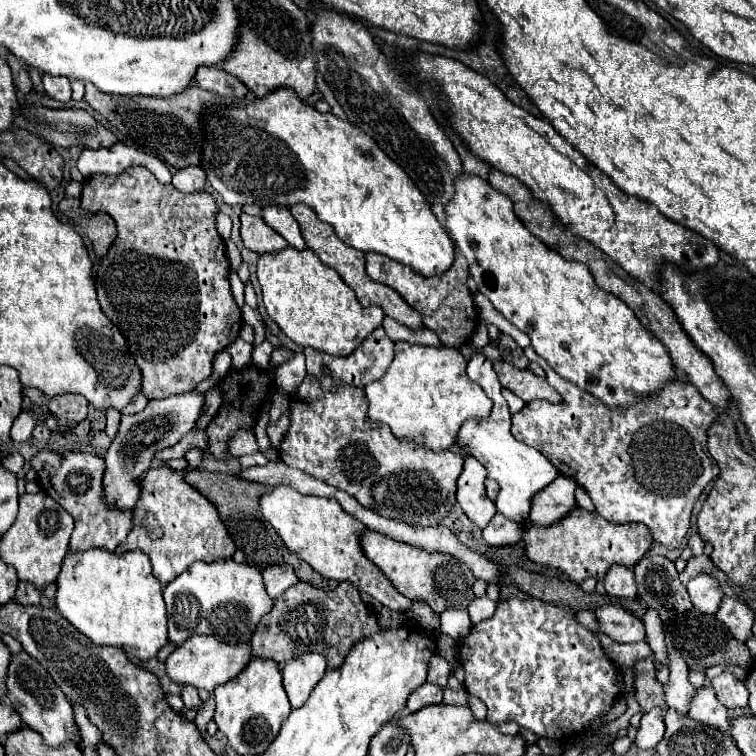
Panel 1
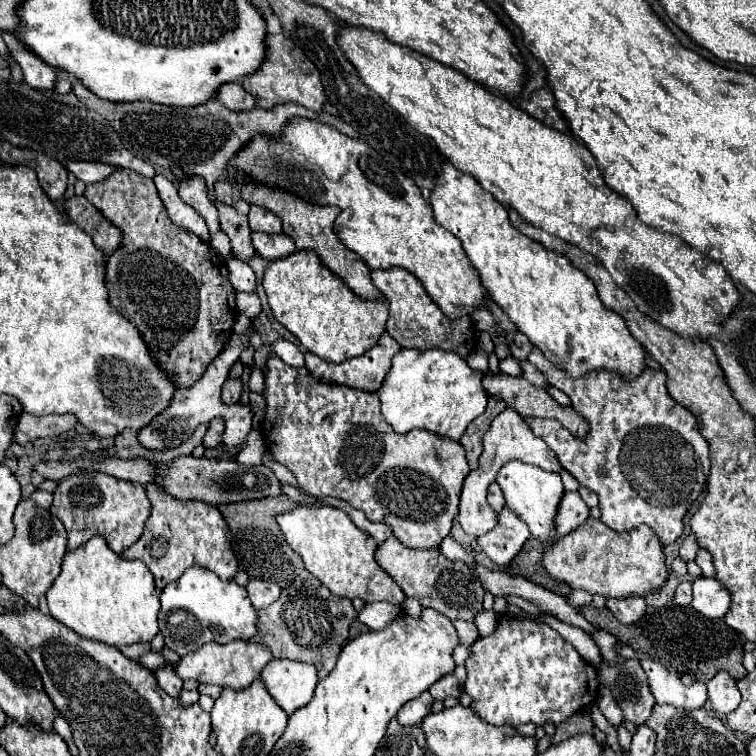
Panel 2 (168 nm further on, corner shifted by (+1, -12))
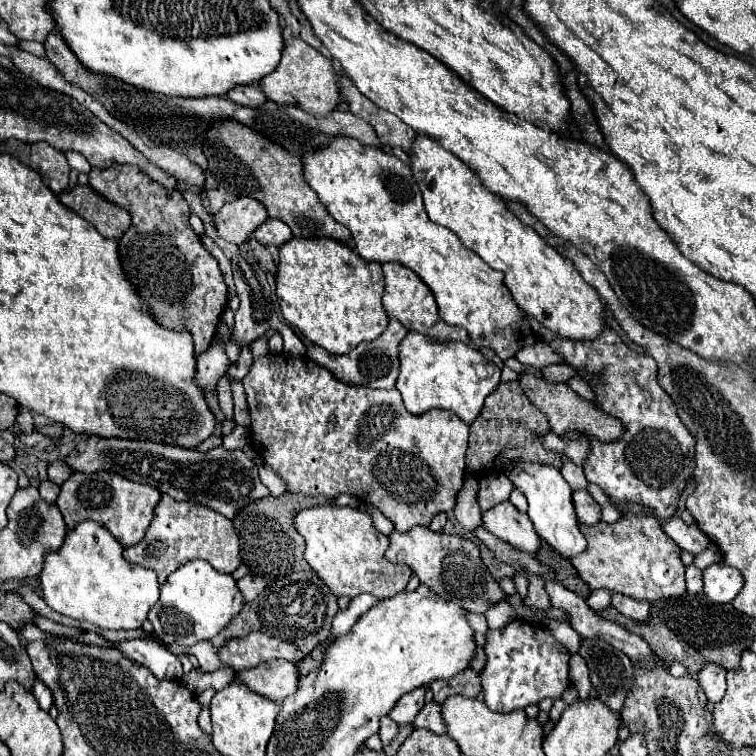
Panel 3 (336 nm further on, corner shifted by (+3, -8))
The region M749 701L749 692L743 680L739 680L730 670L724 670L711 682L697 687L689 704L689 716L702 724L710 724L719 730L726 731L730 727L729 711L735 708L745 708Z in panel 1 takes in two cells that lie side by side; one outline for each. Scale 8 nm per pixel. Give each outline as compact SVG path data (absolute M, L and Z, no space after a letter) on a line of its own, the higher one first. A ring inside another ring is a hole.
M724 670L709 682L714 689L717 700L726 706L728 711L745 708L749 701L749 692L743 680L739 680L730 670Z
M709 683L697 687L689 704L689 716L702 724L710 724L719 730L730 727L730 716L726 706L717 700L714 689Z

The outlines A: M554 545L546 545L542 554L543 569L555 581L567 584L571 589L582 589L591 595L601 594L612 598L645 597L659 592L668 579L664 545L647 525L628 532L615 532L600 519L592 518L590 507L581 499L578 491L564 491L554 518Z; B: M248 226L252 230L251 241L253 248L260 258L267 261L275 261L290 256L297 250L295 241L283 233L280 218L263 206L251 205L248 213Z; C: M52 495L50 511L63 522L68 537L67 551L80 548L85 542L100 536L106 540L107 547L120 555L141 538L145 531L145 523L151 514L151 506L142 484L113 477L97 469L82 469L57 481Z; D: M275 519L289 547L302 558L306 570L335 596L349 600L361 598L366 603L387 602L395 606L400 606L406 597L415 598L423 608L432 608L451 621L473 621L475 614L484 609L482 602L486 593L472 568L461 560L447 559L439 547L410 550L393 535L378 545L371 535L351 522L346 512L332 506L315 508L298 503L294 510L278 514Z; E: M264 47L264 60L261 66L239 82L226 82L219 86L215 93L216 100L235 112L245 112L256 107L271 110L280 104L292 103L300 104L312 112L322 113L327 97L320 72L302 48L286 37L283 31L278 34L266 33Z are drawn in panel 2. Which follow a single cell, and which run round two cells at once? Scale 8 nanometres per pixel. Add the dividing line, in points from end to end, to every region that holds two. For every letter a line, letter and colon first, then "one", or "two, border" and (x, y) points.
A: two, border (589, 514), (582, 524), (555, 540)
B: two, border (252, 232), (267, 233), (282, 233)
C: one
D: two, border (378, 545), (373, 554), (374, 560), (394, 581), (405, 597)
E: two, border (239, 82), (254, 97), (256, 106)

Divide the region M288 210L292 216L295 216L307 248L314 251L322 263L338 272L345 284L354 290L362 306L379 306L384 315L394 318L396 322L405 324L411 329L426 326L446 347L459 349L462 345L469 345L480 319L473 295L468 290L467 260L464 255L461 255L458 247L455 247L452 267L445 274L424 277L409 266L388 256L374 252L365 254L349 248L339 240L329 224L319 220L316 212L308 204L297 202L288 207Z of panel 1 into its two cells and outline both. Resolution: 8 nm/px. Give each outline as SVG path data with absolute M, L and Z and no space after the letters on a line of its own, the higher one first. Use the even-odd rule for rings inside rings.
M297 202L293 206L288 207L288 210L292 216L295 216L307 248L314 251L322 263L330 266L330 268L334 268L338 272L345 284L354 290L362 306L379 306L382 308L384 315L394 318L396 322L405 324L411 329L422 328L423 322L420 313L416 312L414 308L411 308L396 290L389 288L381 282L375 282L375 280L372 280L368 276L365 269L365 252L356 251L355 249L349 248L347 244L343 244L338 236L336 236L336 233L334 233L334 229L329 224L319 220L316 212L308 204Z
M455 247L452 267L445 274L436 277L424 277L409 266L374 252L365 254L365 260L368 276L375 282L381 282L396 290L411 308L420 313L423 326L432 330L444 346L459 349L462 345L469 345L480 319L473 295L468 290L467 260L461 255L458 247Z

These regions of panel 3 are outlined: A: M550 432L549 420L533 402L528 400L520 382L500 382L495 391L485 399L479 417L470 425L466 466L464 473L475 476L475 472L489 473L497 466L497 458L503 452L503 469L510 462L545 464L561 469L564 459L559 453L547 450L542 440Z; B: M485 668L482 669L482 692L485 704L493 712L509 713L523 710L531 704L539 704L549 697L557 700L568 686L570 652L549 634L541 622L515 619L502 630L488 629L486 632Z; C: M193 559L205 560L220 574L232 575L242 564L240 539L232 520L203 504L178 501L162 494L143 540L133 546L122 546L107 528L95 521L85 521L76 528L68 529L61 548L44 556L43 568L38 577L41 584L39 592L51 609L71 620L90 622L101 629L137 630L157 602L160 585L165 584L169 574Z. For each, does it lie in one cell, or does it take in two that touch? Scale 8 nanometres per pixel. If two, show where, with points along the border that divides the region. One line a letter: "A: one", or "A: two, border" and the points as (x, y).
A: one
B: one
C: two, border (124, 547), (122, 551), (123, 556), (128, 561), (152, 569), (157, 576), (159, 585)

